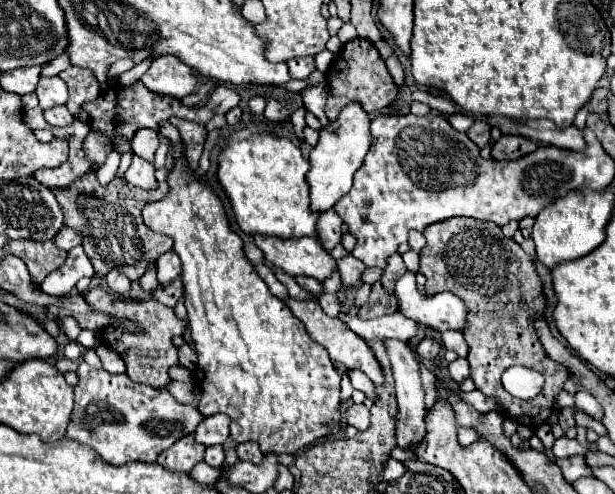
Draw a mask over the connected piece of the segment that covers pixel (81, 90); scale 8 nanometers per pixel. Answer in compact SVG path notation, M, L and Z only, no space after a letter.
M68 67L60 73L60 77L66 81L70 97L66 101L66 107L72 113L78 113L82 109L84 101L96 99L100 95L100 85L90 69L84 67Z

